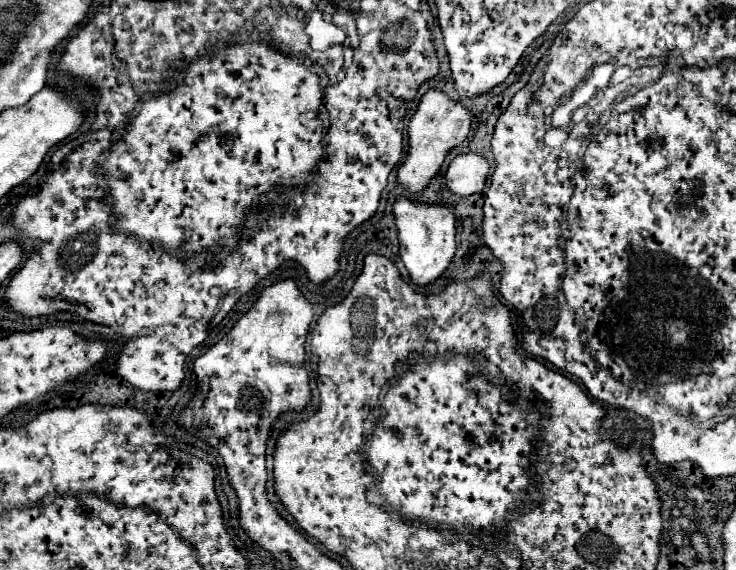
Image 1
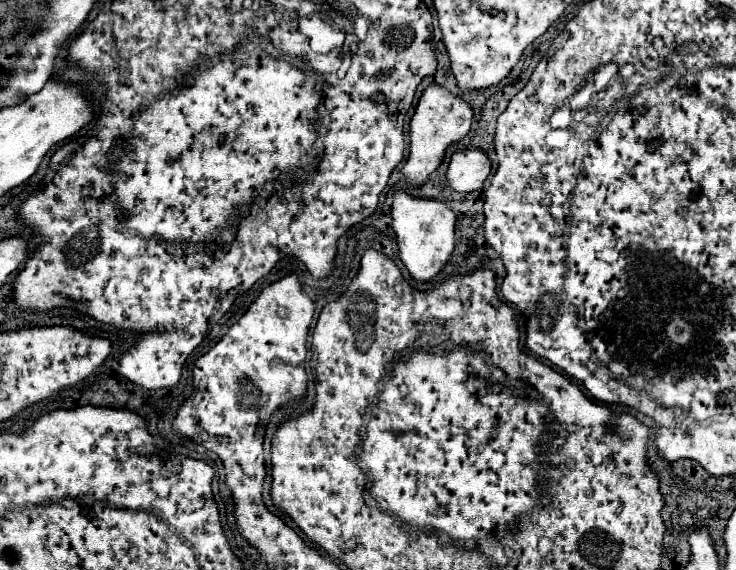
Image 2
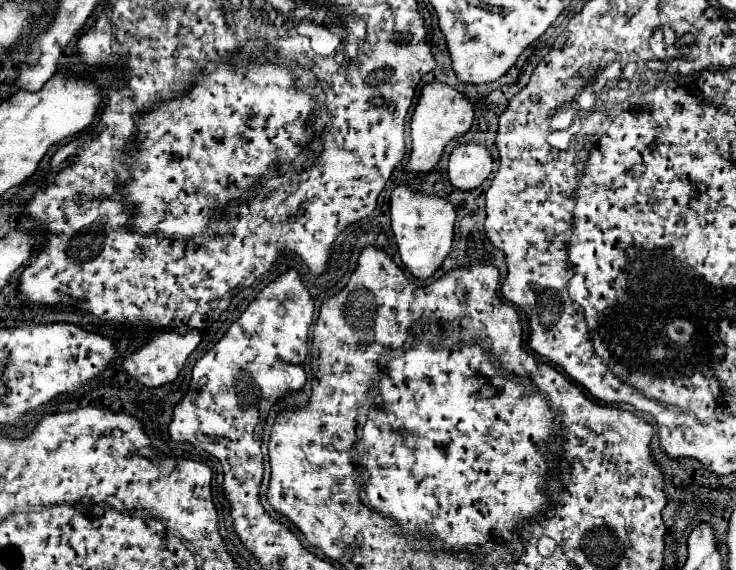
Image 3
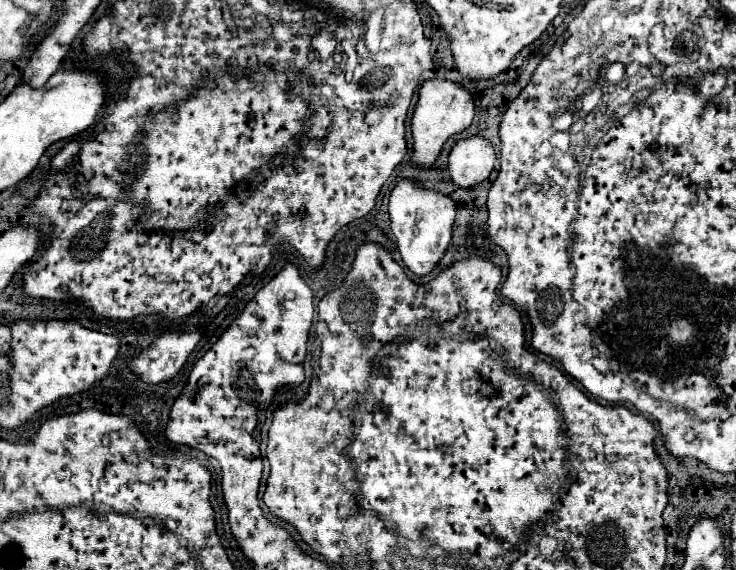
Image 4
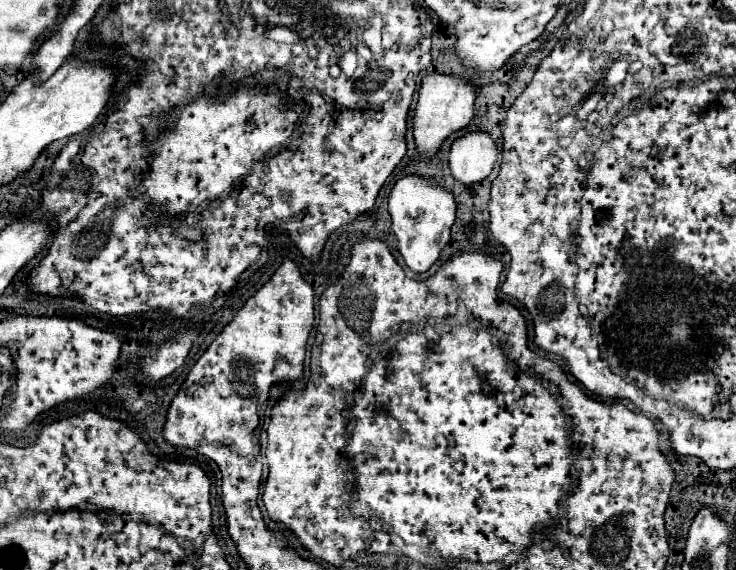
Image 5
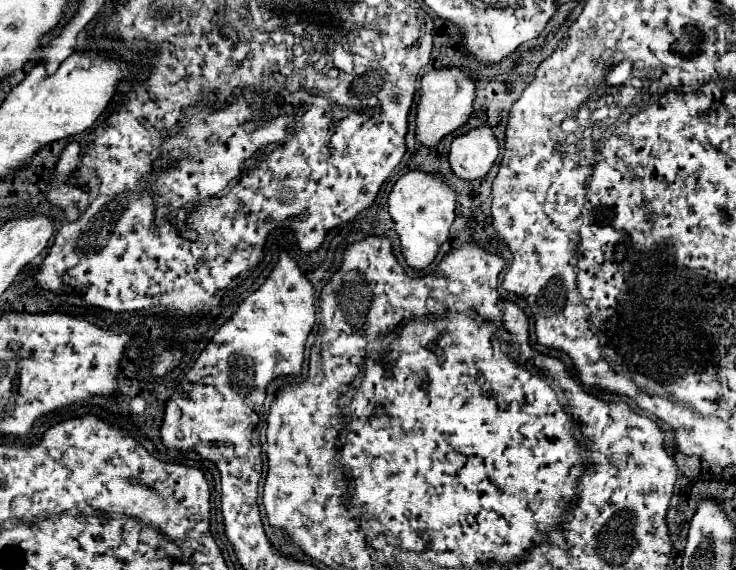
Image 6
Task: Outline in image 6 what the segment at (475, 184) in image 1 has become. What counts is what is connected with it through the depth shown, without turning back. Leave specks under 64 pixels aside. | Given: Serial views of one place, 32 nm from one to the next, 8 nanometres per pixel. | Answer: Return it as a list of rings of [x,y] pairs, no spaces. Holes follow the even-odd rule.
[[[482,124],[452,140],[448,160],[456,176],[464,180],[476,180],[488,174],[498,158],[498,152],[500,146],[492,126]]]

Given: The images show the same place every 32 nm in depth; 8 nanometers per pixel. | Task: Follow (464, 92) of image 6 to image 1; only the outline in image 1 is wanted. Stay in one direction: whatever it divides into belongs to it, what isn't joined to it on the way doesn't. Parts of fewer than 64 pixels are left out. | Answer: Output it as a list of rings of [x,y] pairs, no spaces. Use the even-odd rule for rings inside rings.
[[[430,88],[422,96],[416,114],[410,120],[410,126],[408,126],[410,148],[408,148],[408,156],[400,164],[398,182],[404,184],[410,192],[422,192],[424,186],[430,182],[430,178],[440,170],[446,154],[454,146],[460,146],[462,140],[468,136],[468,132],[470,132],[470,118],[472,118],[472,114],[470,114],[470,110],[462,102],[452,100],[442,90]]]

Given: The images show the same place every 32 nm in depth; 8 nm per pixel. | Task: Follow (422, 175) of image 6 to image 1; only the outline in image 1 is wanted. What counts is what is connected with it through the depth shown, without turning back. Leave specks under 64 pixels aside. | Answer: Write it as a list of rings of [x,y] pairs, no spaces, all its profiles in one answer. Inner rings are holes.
[[[398,196],[394,202],[394,222],[400,242],[400,258],[410,272],[410,278],[426,286],[444,274],[456,250],[456,218],[444,204],[424,204]]]

